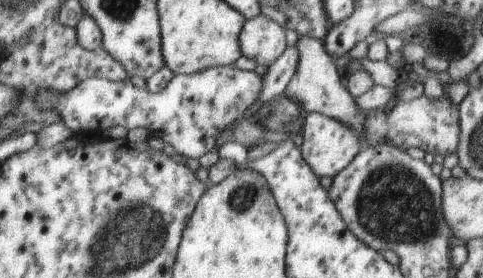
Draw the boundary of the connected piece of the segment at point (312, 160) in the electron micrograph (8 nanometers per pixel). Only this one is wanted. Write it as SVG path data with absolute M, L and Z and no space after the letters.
M318 112L306 113L301 133L302 158L304 158L305 162L312 168L312 172L319 178L322 176L334 178L338 172L342 172L354 160L354 157L364 147L364 141L361 141L361 136L356 134L356 130L352 132L352 128L342 124L340 120L328 118L328 116L318 114Z

